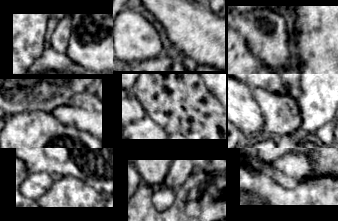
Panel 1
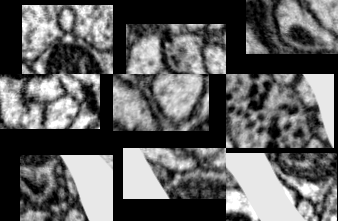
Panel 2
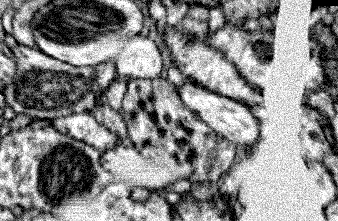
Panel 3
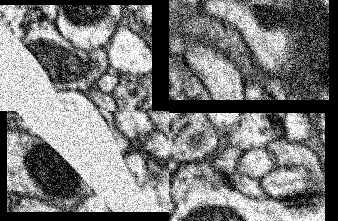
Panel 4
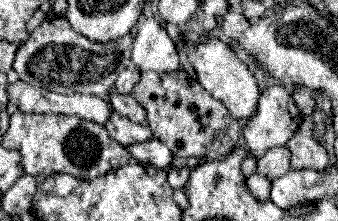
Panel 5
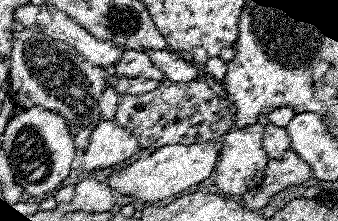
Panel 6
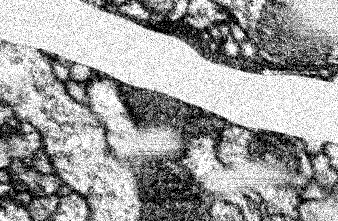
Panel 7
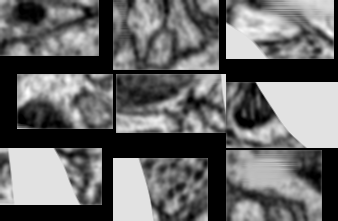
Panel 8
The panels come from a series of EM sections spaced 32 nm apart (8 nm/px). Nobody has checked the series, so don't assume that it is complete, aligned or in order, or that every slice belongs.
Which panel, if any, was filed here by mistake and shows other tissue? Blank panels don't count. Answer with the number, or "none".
7

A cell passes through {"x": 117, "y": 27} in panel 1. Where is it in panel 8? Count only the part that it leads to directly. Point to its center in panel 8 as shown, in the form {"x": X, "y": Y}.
{"x": 261, "y": 28}

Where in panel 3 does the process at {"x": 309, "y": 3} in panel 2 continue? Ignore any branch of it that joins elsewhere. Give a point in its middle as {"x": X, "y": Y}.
{"x": 195, "y": 60}

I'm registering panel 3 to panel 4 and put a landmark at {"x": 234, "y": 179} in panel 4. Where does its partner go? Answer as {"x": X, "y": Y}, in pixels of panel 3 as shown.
{"x": 235, "y": 206}

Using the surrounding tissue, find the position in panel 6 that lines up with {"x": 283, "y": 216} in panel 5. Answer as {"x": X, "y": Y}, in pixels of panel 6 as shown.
{"x": 321, "y": 108}

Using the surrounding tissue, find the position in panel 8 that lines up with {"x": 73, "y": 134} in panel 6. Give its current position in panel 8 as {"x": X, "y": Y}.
{"x": 287, "y": 143}

